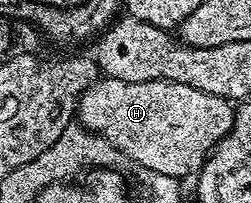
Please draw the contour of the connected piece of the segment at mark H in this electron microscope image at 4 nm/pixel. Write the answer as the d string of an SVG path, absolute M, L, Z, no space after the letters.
M102 77L82 95L78 103L77 118L86 130L104 136L117 149L119 156L126 158L127 155L132 162L147 167L154 175L167 175L182 181L185 180L185 175L194 177L202 170L216 144L232 129L235 110L235 104L231 100L176 81L157 79L133 83Z

